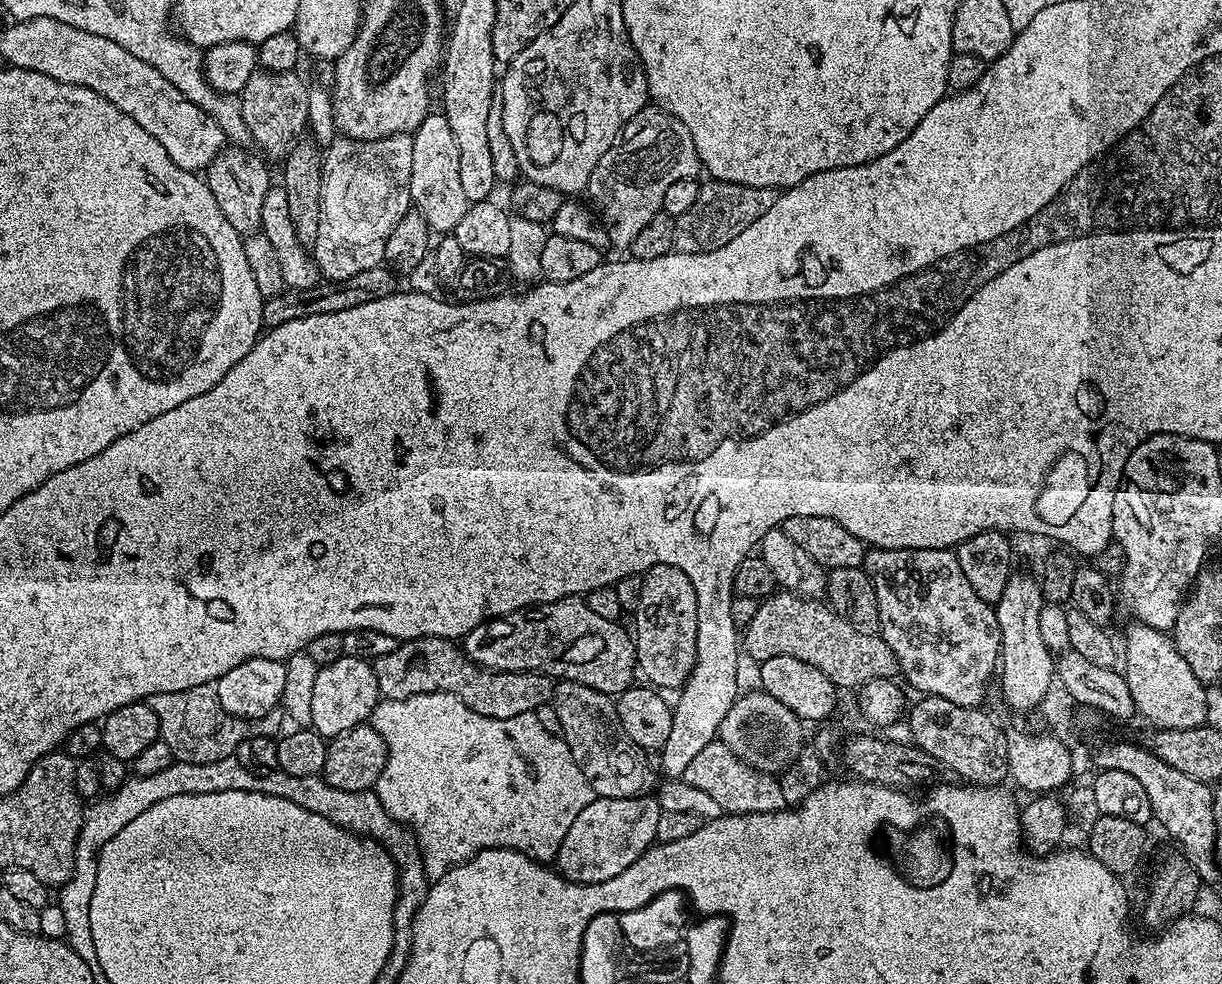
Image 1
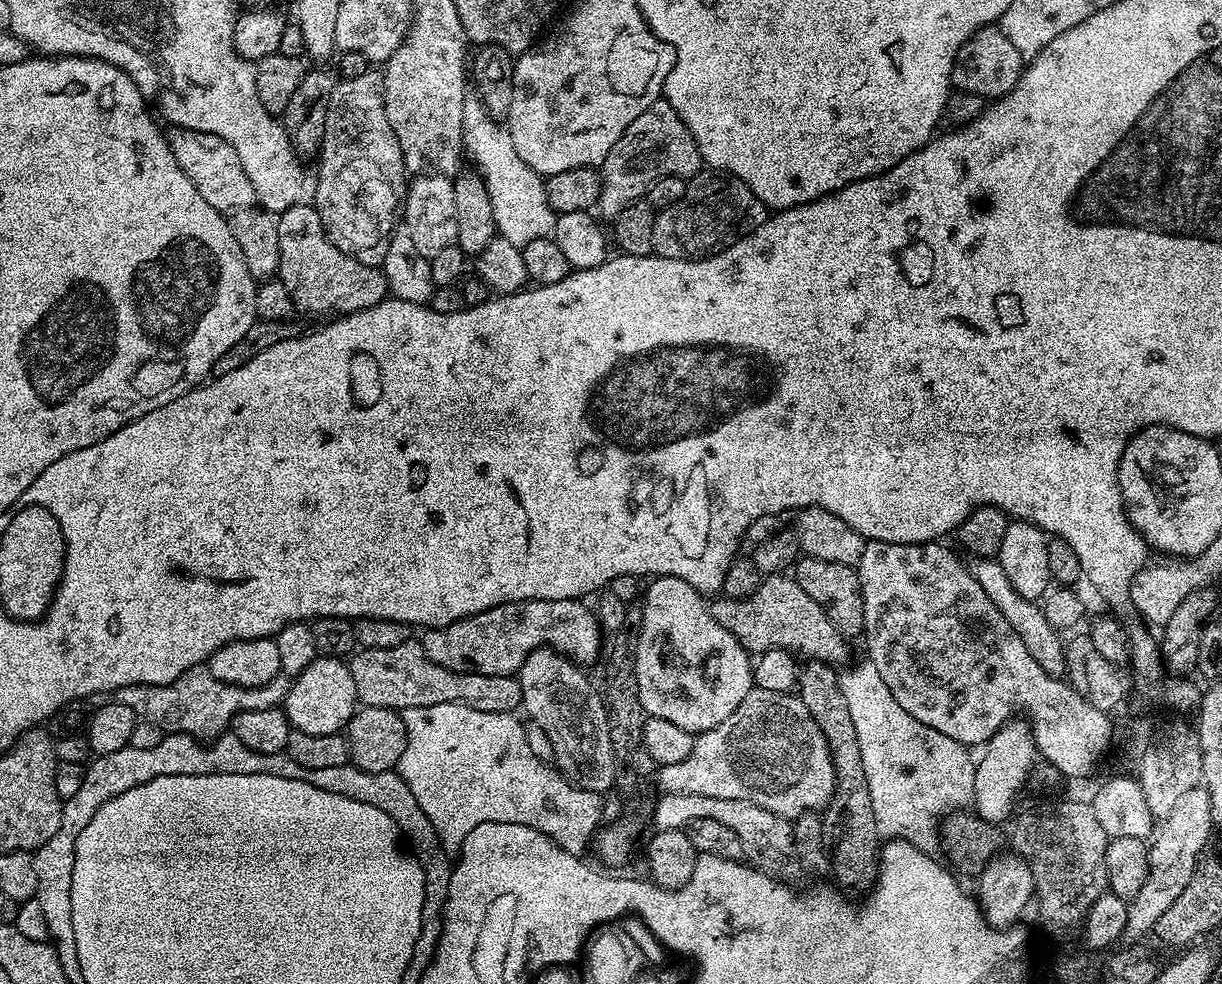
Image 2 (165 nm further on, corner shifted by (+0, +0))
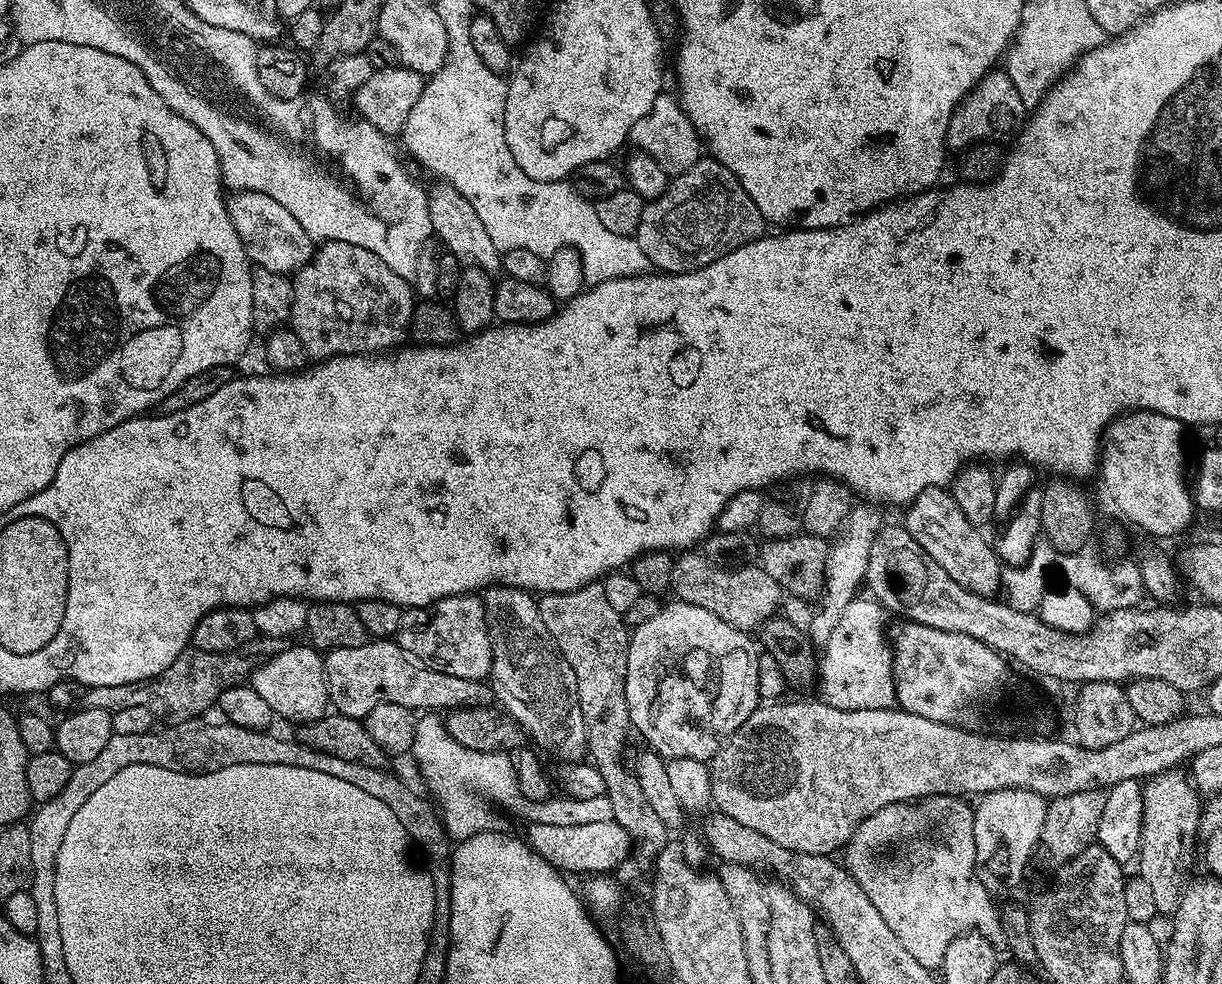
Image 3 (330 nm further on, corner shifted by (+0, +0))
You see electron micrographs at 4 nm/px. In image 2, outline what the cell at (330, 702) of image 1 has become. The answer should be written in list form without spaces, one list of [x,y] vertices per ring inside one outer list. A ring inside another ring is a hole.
[[[317,655],[314,662],[307,664],[294,677],[282,707],[284,713],[288,716],[289,724],[297,732],[305,732],[306,734],[334,734],[347,729],[348,724],[358,711],[358,701],[356,691],[354,690],[354,674],[351,667],[339,656]]]

